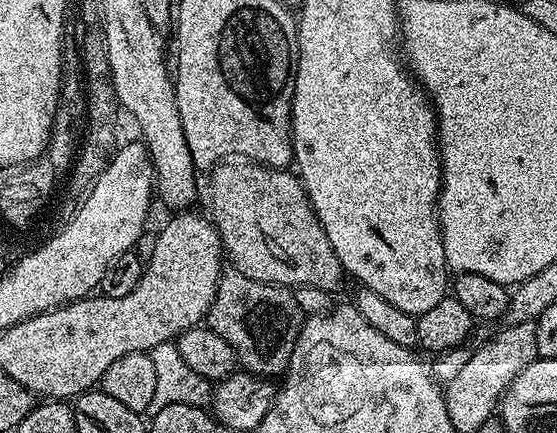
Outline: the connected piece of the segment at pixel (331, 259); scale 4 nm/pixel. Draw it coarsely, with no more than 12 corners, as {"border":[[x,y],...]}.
{"border":[[213,167],[232,269],[336,291],[345,269],[300,177]]}

